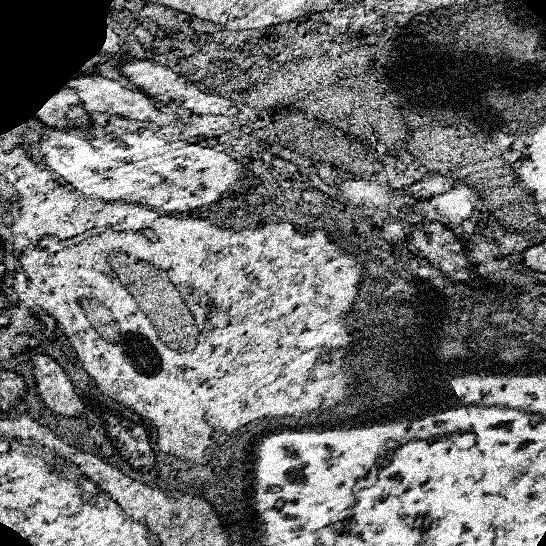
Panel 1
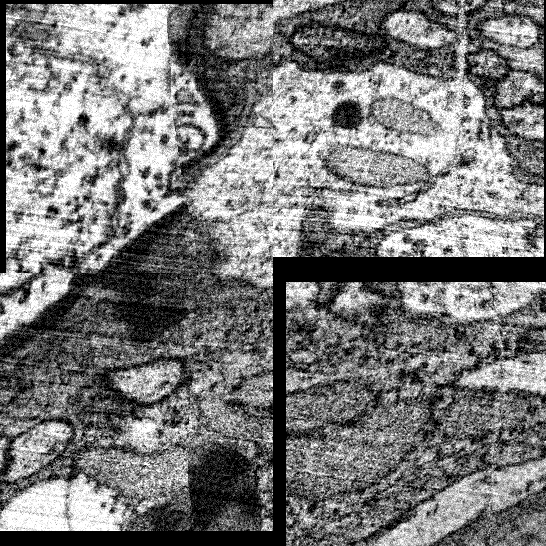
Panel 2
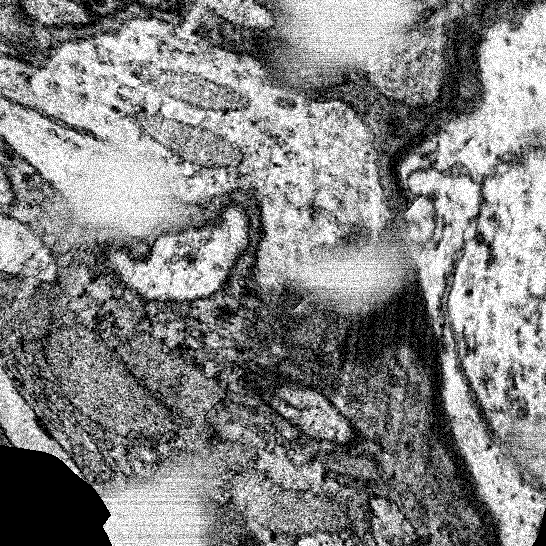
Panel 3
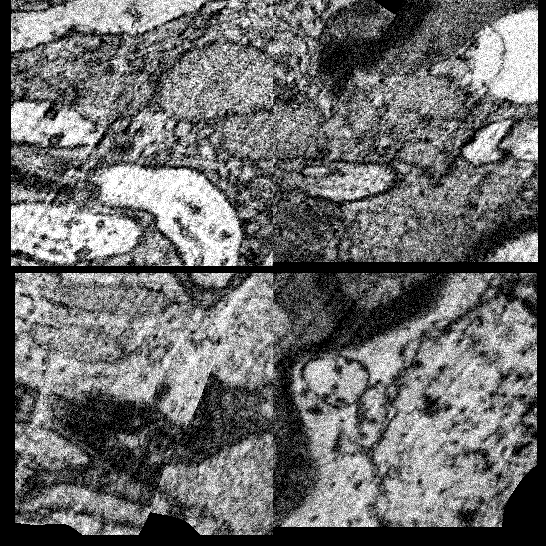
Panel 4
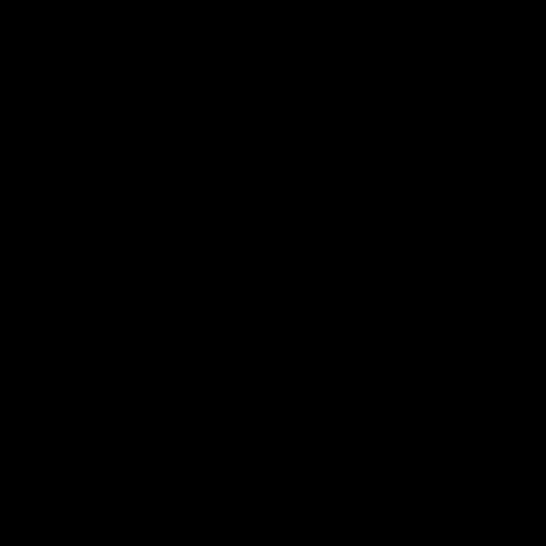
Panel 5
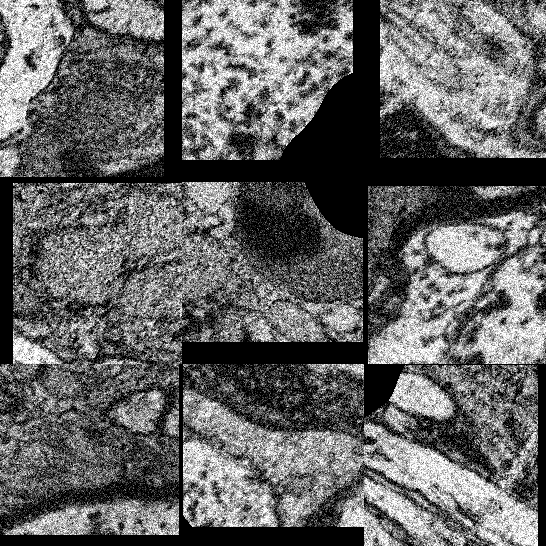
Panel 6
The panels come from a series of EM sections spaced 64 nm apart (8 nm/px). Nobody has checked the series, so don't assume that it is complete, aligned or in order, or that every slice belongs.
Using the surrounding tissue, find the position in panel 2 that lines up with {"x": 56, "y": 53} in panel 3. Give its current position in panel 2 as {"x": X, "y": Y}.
{"x": 518, "y": 154}

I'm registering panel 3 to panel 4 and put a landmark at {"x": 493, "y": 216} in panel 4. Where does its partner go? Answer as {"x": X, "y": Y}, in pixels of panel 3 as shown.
{"x": 437, "y": 479}

